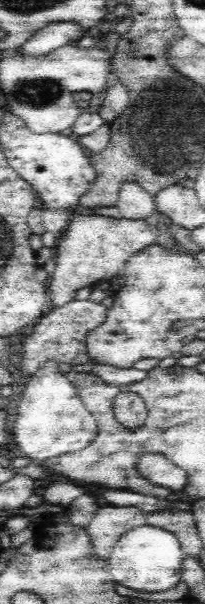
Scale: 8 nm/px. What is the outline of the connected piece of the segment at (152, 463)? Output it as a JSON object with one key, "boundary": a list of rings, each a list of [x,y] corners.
{"boundary":[[[145,455],[139,461],[141,475],[149,479],[153,485],[169,487],[173,491],[181,491],[181,487],[187,483],[185,471],[181,471],[173,461],[169,461],[163,455]]]}

